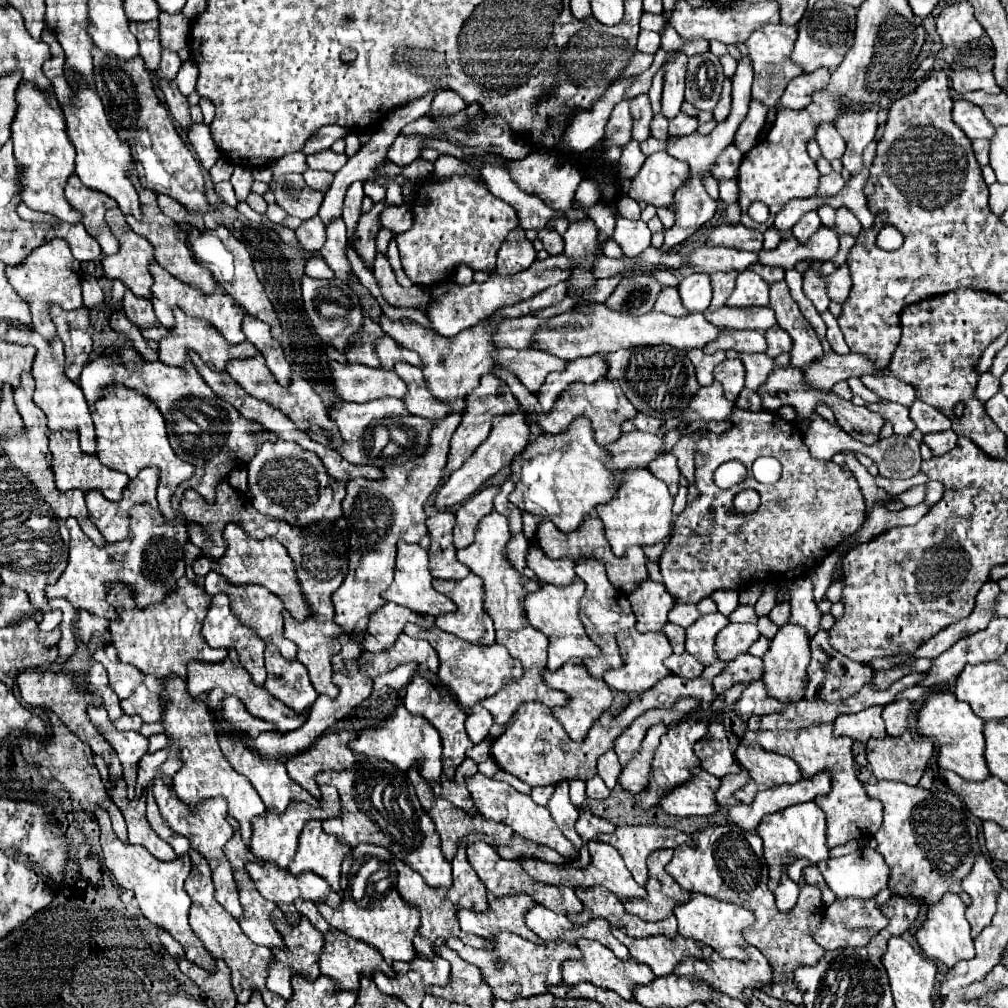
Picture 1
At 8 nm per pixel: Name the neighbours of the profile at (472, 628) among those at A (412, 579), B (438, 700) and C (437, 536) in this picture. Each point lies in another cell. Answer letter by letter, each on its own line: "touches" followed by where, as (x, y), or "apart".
A: touches (445, 596)
B: apart
C: touches (451, 579)

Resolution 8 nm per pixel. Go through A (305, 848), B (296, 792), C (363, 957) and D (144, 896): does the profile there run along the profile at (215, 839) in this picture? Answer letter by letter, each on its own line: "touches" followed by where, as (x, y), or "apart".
A: apart
B: apart
C: apart
D: touches (163, 819)

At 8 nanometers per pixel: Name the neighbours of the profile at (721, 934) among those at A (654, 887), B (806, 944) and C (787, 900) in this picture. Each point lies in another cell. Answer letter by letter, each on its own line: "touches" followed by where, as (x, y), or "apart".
A: touches (681, 904)
B: touches (728, 902)
C: apart

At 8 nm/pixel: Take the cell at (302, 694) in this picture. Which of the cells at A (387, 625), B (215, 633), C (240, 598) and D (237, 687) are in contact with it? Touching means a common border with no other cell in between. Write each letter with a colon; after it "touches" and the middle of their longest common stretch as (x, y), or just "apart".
A: apart
B: touches (264, 665)
C: touches (280, 652)
D: touches (282, 702)

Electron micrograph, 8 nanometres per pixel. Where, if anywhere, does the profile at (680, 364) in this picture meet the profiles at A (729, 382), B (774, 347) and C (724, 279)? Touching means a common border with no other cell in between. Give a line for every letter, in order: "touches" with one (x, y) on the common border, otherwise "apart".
A: apart
B: apart
C: apart

